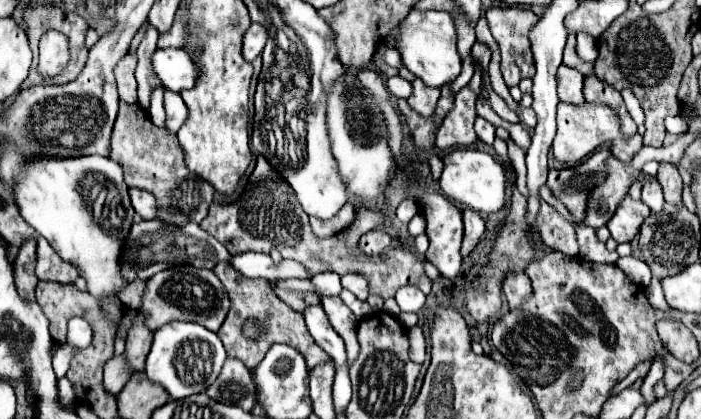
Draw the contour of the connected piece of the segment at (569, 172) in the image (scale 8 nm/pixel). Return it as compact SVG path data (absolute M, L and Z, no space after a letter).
M598 151L584 163L564 169L548 169L548 187L566 205L566 209L576 217L578 223L582 223L584 219L588 189L592 189L592 185L596 185L596 181L604 177L604 161L608 157L608 151Z

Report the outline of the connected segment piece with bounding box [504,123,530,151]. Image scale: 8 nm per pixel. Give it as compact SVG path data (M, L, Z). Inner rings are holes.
M506 123L504 125L504 129L510 133L510 137L512 137L512 141L516 141L516 145L520 147L520 149L528 149L530 147L530 135L528 135L528 131L526 129L522 129L522 125L512 125L512 123Z

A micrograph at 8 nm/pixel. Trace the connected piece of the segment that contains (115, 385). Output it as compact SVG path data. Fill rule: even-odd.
M112 357L106 365L104 365L104 389L110 395L120 393L122 385L128 381L130 371L124 363L124 357Z

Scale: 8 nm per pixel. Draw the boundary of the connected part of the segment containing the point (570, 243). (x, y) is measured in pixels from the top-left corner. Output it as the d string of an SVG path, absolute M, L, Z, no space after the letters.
M540 201L536 219L538 219L536 227L542 233L542 241L546 247L562 251L566 255L578 255L574 225L564 221L546 201Z

